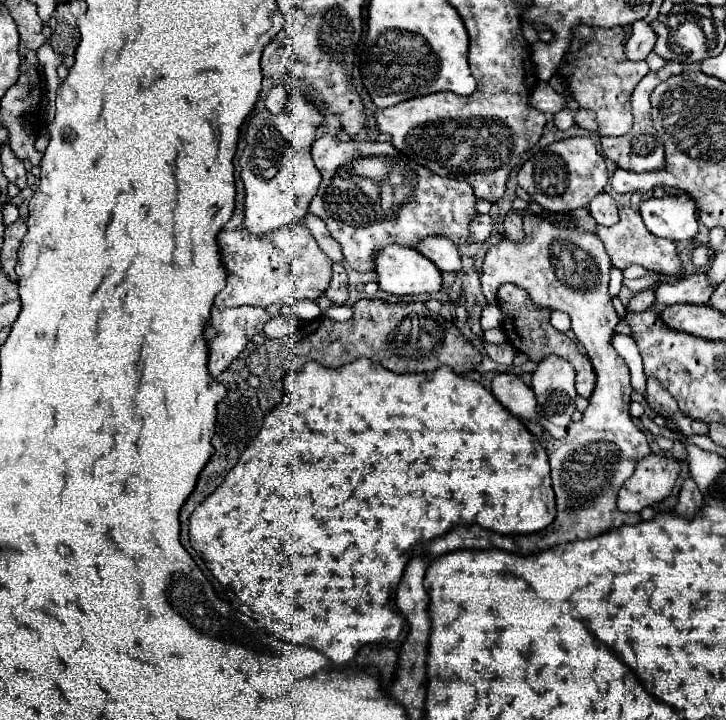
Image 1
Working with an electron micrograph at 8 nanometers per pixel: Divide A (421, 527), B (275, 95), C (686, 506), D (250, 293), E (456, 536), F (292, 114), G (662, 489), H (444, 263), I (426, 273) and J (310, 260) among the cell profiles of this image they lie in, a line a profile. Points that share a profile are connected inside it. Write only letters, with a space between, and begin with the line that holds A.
A
B
C
D J
E
F
G
H
I

